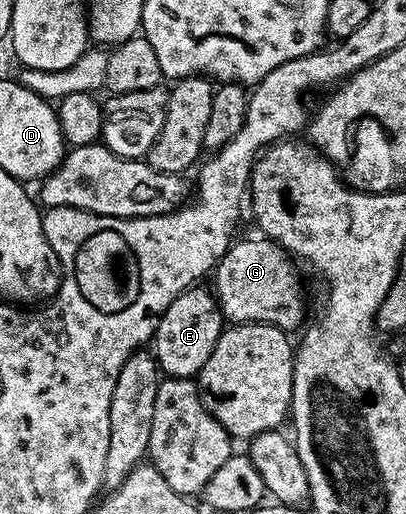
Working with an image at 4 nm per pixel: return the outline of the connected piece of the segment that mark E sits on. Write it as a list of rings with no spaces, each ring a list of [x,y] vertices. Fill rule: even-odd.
[[[196,284],[184,290],[159,318],[153,339],[153,353],[159,369],[168,378],[194,379],[209,360],[217,340],[225,329],[225,319],[219,310],[219,300],[206,285]]]

